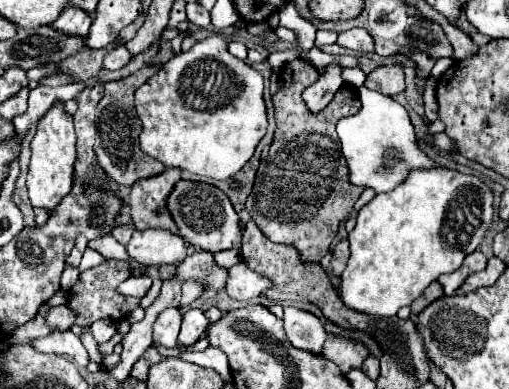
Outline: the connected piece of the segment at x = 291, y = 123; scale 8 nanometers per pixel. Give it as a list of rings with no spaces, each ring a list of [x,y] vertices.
[[[295,59],[281,69],[281,83],[273,95],[275,103],[275,139],[269,157],[261,159],[253,193],[247,199],[247,211],[273,243],[285,243],[299,249],[303,261],[321,261],[339,229],[339,223],[353,213],[353,205],[363,193],[347,181],[347,163],[343,161],[335,125],[339,119],[359,113],[361,101],[353,85],[343,85],[333,101],[319,113],[311,113],[303,105],[301,93],[319,79],[317,69]]]

